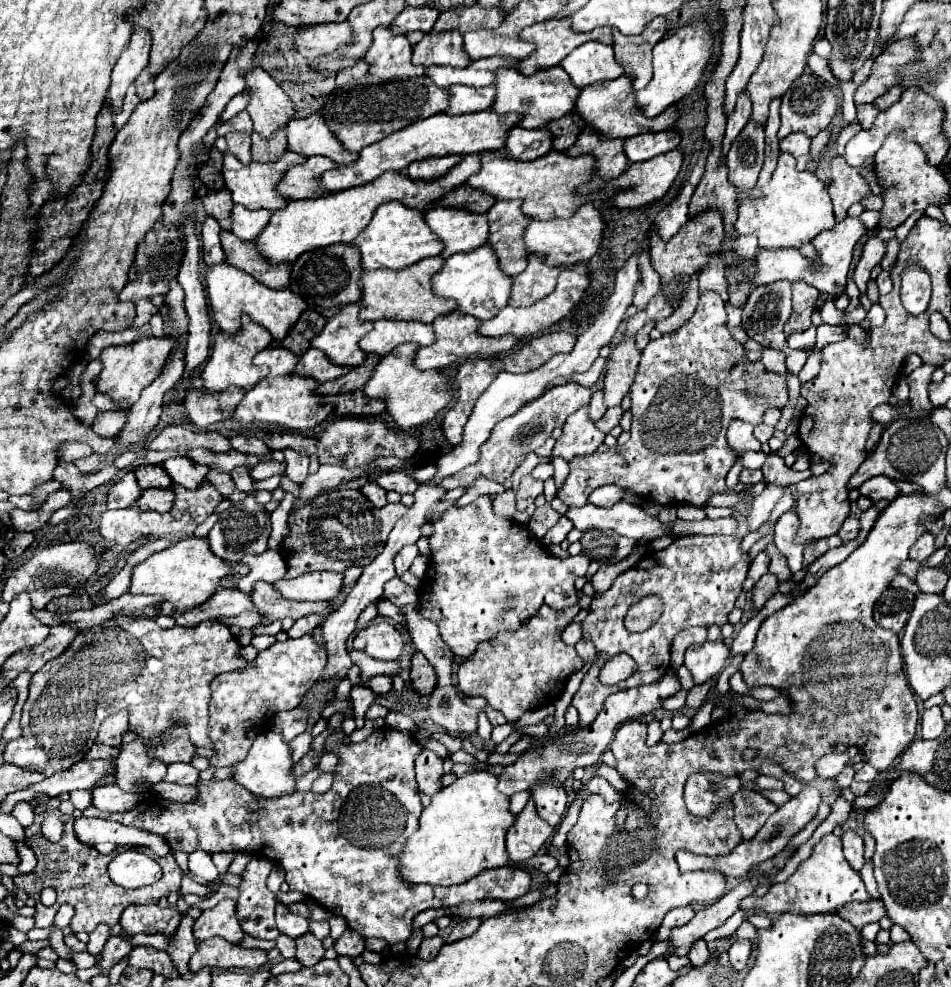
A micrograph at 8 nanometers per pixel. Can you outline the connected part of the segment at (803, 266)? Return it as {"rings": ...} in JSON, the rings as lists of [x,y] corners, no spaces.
{"rings":[[[851,216],[845,218],[843,222],[839,222],[833,232],[821,232],[821,236],[817,236],[813,240],[815,248],[821,254],[819,260],[815,260],[815,262],[805,260],[805,256],[797,254],[795,250],[785,250],[785,248],[781,248],[781,250],[760,249],[754,264],[753,288],[759,287],[761,284],[771,284],[771,282],[777,282],[777,280],[789,280],[789,282],[803,280],[809,286],[817,288],[818,291],[833,294],[833,292],[837,292],[837,286],[845,284],[847,272],[849,272],[849,266],[851,266],[851,260],[853,260],[853,248],[865,232],[867,232],[865,224],[859,218],[851,218]]]}

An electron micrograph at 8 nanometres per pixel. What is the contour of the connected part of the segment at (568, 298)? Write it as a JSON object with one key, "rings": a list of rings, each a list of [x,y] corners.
{"rings":[[[581,262],[577,264],[575,268],[567,268],[563,270],[563,274],[559,276],[559,282],[557,282],[557,288],[553,294],[549,294],[545,300],[539,300],[537,304],[529,306],[529,308],[503,308],[495,318],[491,320],[485,320],[479,328],[479,334],[483,336],[503,336],[503,334],[515,334],[519,338],[523,336],[533,336],[537,332],[543,332],[547,330],[549,326],[557,324],[559,320],[563,320],[577,304],[581,304],[583,296],[585,296],[585,290],[589,288],[591,280],[589,280],[589,270],[587,270],[587,264]]]}

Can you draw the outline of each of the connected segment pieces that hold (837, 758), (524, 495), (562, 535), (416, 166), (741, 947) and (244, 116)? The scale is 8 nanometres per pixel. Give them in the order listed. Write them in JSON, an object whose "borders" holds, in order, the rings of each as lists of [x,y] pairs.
{"borders":[[[[831,752],[831,754],[825,754],[825,756],[821,756],[821,758],[817,760],[815,772],[817,772],[819,778],[825,778],[825,780],[827,780],[827,778],[835,778],[835,776],[847,766],[847,762],[849,762],[847,752],[843,752],[843,754]]],[[[523,476],[519,492],[517,492],[517,510],[525,510],[541,494],[543,494],[543,482],[535,480],[533,476]]],[[[561,516],[559,518],[559,522],[545,534],[545,538],[543,538],[543,544],[561,544],[565,538],[567,538],[567,534],[573,530],[573,524],[571,524],[571,520],[569,518],[565,518],[565,516]]],[[[453,154],[439,156],[433,160],[419,160],[409,164],[407,174],[413,180],[435,180],[435,178],[441,178],[445,172],[449,172],[449,168],[453,168],[459,160],[461,156],[453,156]]],[[[737,940],[731,948],[729,948],[729,960],[731,966],[735,970],[745,970],[747,962],[749,962],[749,954],[751,954],[751,940]]],[[[239,112],[235,118],[219,124],[217,128],[217,134],[219,136],[225,136],[229,132],[245,132],[245,134],[253,134],[253,122],[249,118],[247,112]]]]}

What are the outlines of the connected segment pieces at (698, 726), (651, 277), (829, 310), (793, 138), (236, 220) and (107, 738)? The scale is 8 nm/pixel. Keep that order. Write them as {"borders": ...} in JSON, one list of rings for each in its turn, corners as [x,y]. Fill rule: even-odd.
{"borders":[[[[707,701],[692,718],[690,730],[692,733],[700,732],[705,726],[711,723],[711,713],[714,708],[712,701]]],[[[647,252],[641,254],[639,268],[641,268],[641,276],[643,276],[643,280],[641,280],[641,284],[639,284],[637,292],[635,292],[633,306],[641,312],[641,310],[647,308],[649,300],[651,300],[653,296],[659,294],[659,290],[661,290],[661,282],[659,282],[657,272],[655,272],[653,266],[651,266],[651,260],[649,260],[649,254],[647,254]]],[[[825,302],[825,306],[821,308],[821,318],[823,318],[823,324],[831,324],[831,326],[851,326],[853,324],[859,324],[865,316],[867,311],[860,304],[852,312],[841,312],[835,308],[833,302]]],[[[801,132],[789,134],[787,138],[781,140],[781,152],[793,154],[797,158],[799,170],[805,170],[805,164],[807,164],[807,158],[809,158],[809,146],[811,146],[811,140]]],[[[235,206],[233,208],[233,226],[231,232],[239,236],[241,240],[257,240],[263,228],[269,224],[271,212],[269,210],[247,210],[245,206]]],[[[117,712],[111,714],[109,718],[103,720],[99,736],[97,736],[97,744],[107,744],[107,746],[121,746],[121,736],[129,732],[129,724],[127,724],[127,712]]]]}

